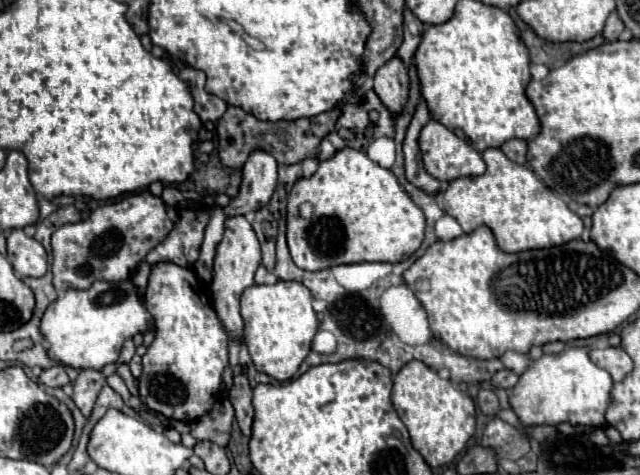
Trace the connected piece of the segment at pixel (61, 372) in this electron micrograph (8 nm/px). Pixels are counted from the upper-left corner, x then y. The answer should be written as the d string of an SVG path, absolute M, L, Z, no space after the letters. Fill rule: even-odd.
M55 364L55 366L47 368L47 370L43 370L43 374L39 376L39 382L43 382L45 386L55 388L55 386L67 386L71 380L69 380L65 368L61 364Z

